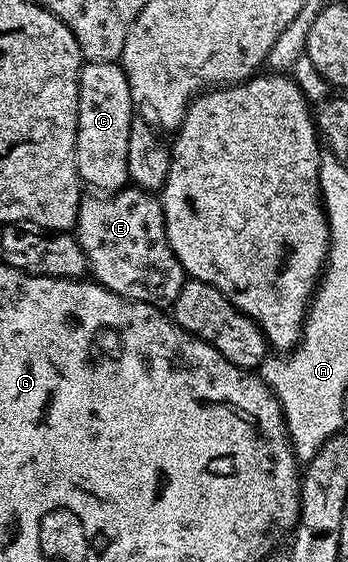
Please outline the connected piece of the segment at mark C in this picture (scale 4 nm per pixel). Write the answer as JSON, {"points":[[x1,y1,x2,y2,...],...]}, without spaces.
{"points":[[84,61,79,68,79,111,75,137,75,163,80,183,92,186,95,192,114,192,129,182,129,124,133,117,133,103,129,80,119,62]]}

